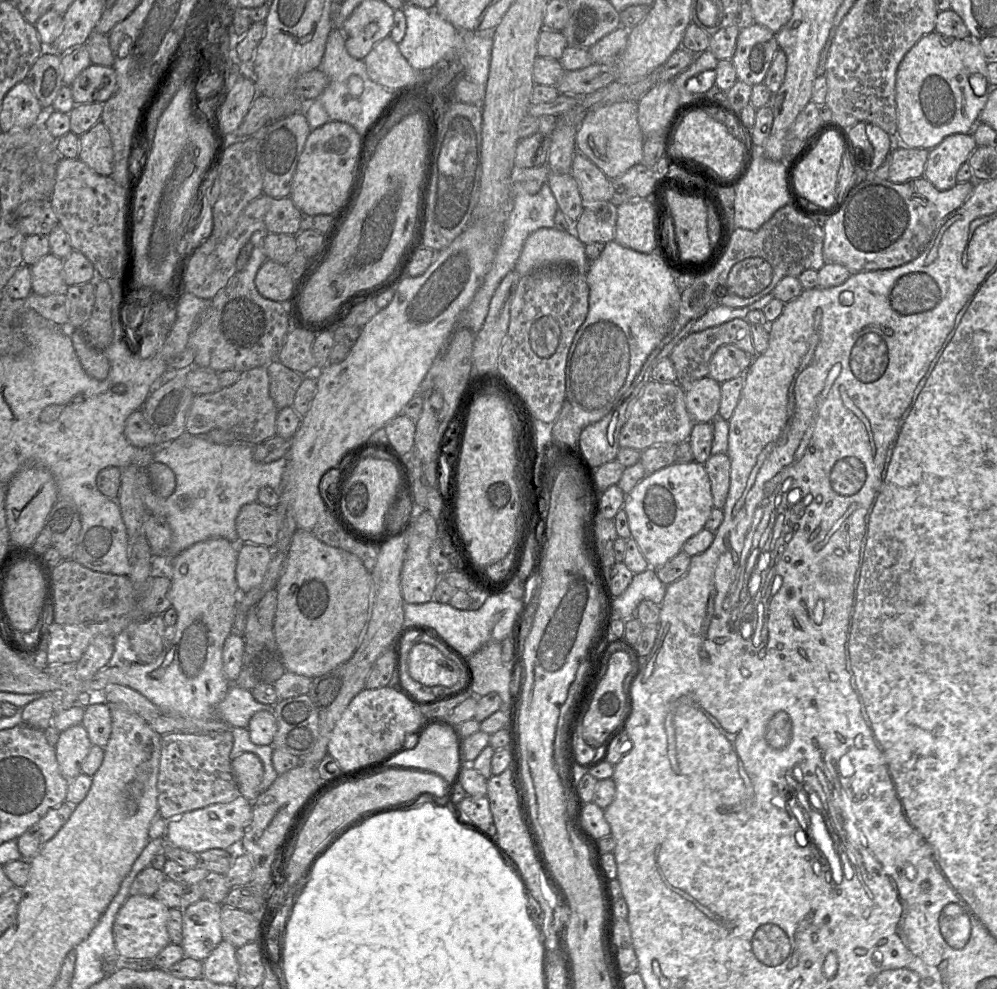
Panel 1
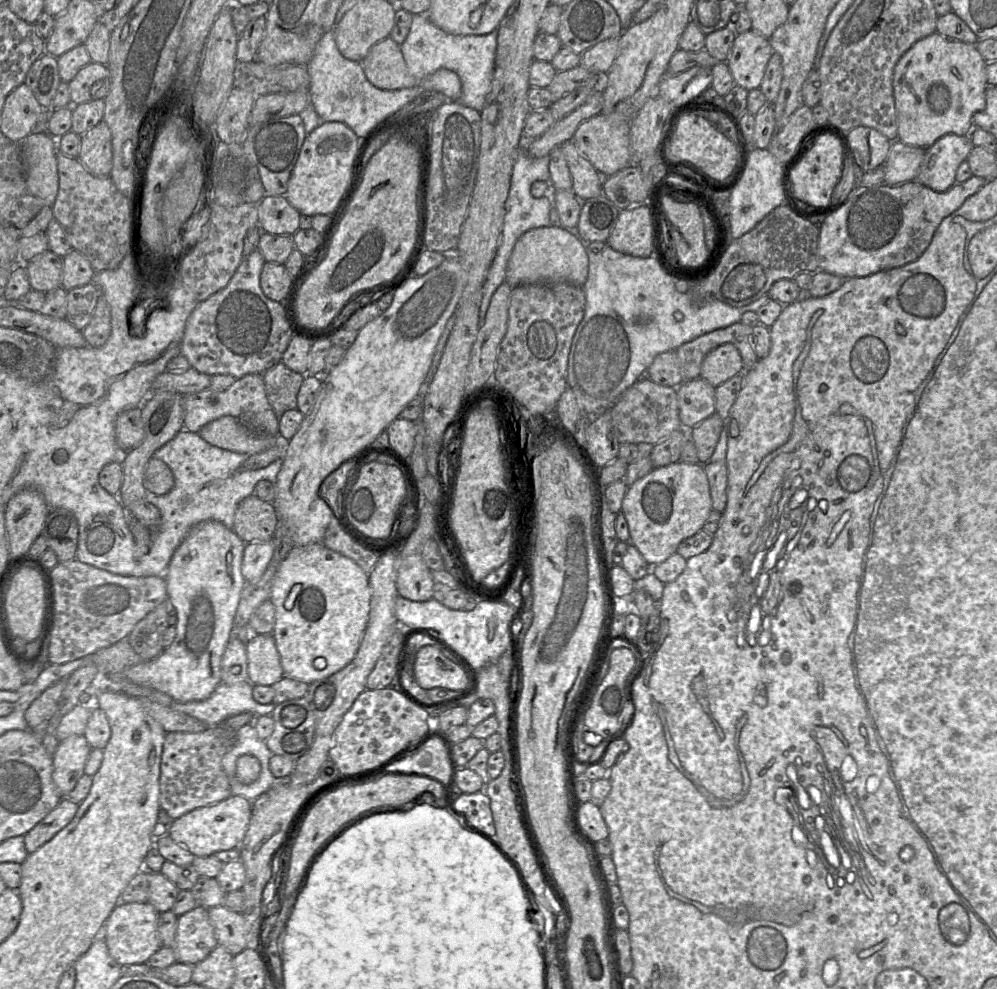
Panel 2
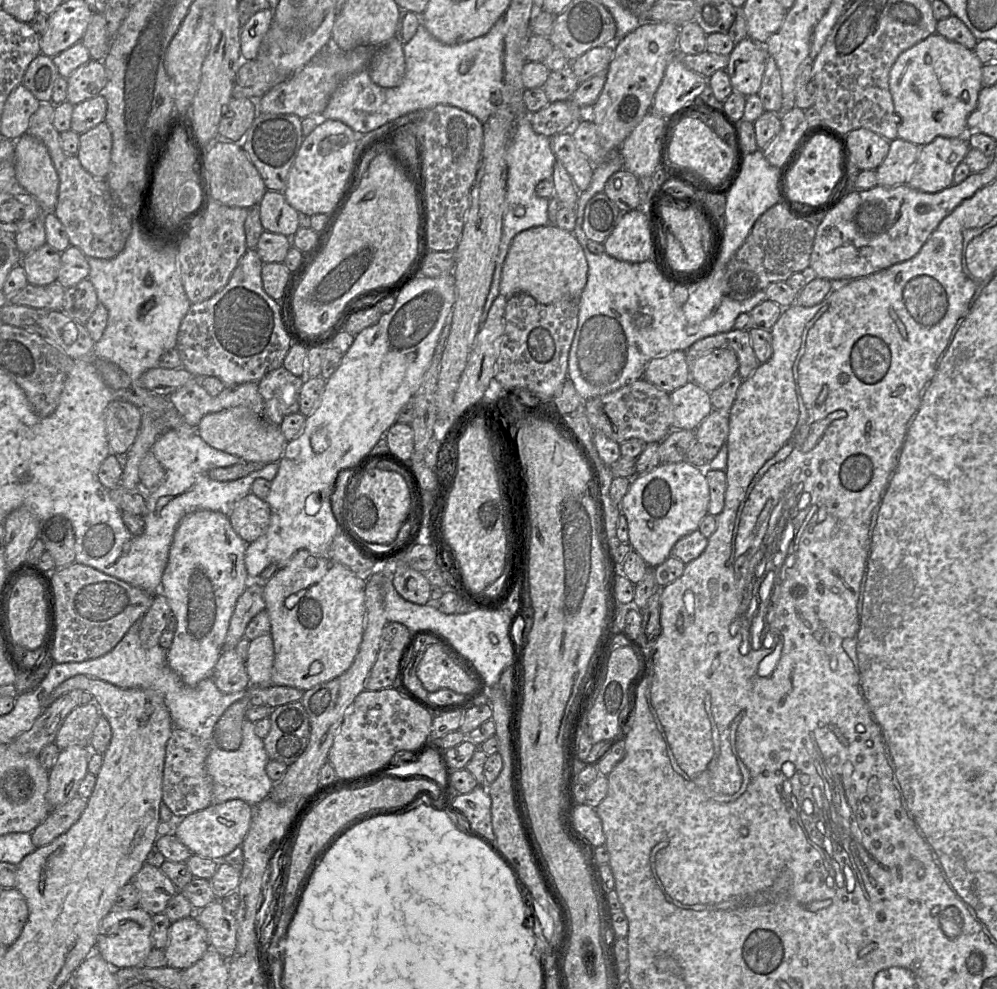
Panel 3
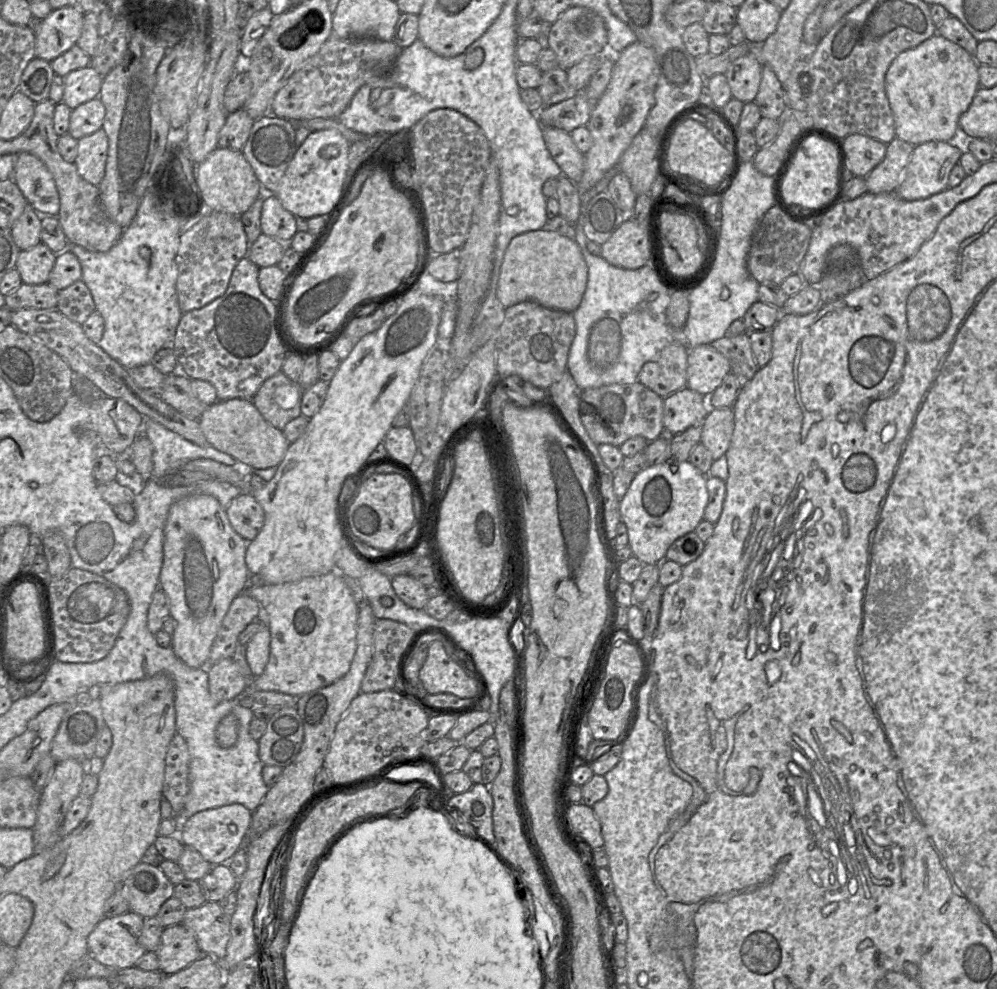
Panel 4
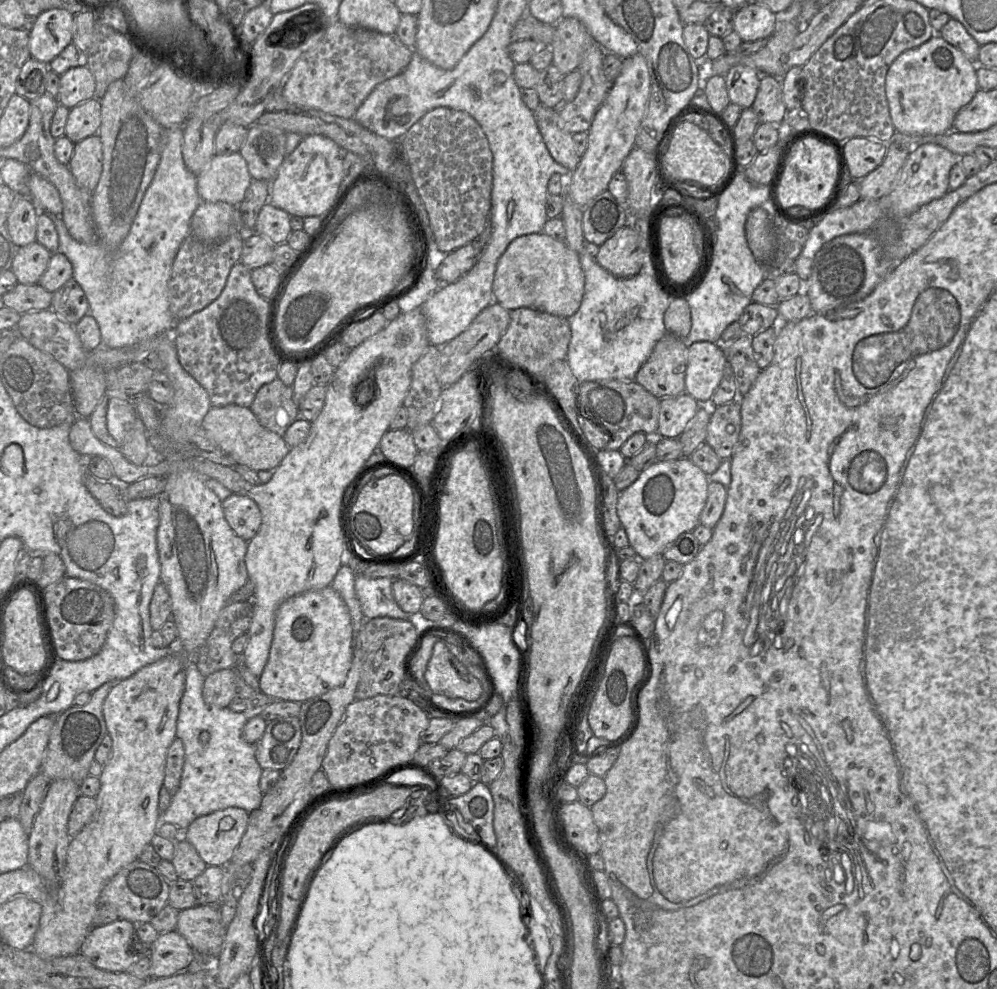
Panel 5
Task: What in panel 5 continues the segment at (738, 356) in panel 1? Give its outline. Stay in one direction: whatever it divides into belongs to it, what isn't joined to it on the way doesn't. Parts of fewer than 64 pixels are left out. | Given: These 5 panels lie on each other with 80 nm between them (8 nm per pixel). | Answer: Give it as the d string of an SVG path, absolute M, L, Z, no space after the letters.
M699 341L688 347L685 392L701 404L708 404L720 384L727 359L713 342Z

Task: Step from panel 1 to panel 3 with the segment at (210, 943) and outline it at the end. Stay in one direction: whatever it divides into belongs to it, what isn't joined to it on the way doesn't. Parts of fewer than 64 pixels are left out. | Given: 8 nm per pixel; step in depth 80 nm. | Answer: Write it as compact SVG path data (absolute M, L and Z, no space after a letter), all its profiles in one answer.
M194 915L173 922L164 948L167 966L184 970L191 967L210 949L206 930Z

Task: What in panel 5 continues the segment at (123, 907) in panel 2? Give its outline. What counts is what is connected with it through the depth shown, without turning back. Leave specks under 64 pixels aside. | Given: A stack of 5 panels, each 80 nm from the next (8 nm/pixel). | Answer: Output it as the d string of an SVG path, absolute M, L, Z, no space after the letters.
M124 919L92 927L79 953L86 956L97 968L110 972L125 972L141 956L132 949L135 927L136 924Z

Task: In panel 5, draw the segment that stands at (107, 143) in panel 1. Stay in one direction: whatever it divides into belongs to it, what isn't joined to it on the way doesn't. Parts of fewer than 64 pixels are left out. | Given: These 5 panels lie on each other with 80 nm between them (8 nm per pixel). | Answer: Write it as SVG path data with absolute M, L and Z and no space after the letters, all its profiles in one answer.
M96 134L74 145L68 167L76 183L92 193L99 182L102 163L102 144L99 135Z

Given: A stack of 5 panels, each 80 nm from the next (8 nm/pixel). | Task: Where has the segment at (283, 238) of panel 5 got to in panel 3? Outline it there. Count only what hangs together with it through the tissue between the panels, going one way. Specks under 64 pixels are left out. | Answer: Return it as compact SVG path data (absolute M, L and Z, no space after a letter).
M266 190L258 207L264 231L289 236L298 230L298 211L289 205L283 192Z

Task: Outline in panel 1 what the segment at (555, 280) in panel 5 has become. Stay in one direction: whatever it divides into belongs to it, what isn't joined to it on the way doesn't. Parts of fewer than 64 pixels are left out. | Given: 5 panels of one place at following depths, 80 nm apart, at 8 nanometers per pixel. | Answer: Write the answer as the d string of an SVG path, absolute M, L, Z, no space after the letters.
M540 228L525 241L515 271L520 276L548 265L568 265L587 273L589 263L583 244L575 234L554 228Z

